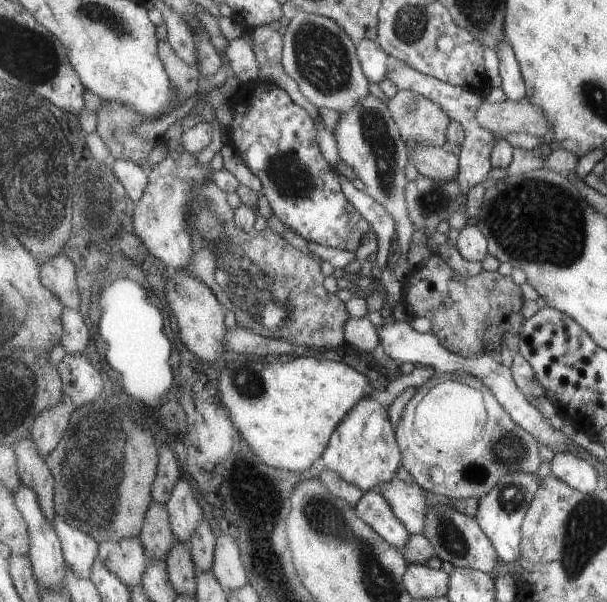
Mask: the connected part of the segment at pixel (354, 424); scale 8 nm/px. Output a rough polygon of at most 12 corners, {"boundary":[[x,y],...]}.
{"boundary":[[362,398],[319,463],[365,493],[402,464],[388,408]]}

